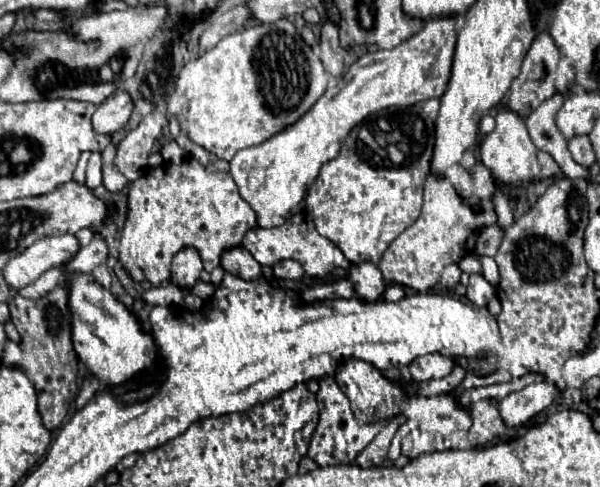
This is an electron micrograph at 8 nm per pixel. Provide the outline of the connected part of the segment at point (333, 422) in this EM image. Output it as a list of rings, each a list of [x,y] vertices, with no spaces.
[[[322,377],[318,381],[319,389],[316,393],[318,407],[320,407],[320,421],[316,427],[316,433],[310,441],[308,447],[308,457],[314,459],[320,467],[326,465],[336,465],[336,463],[354,463],[356,455],[372,441],[372,437],[378,433],[380,425],[368,425],[368,437],[354,437],[354,429],[358,427],[358,421],[354,419],[354,413],[350,409],[350,401],[348,397],[340,391],[340,387],[336,385],[334,377]]]

